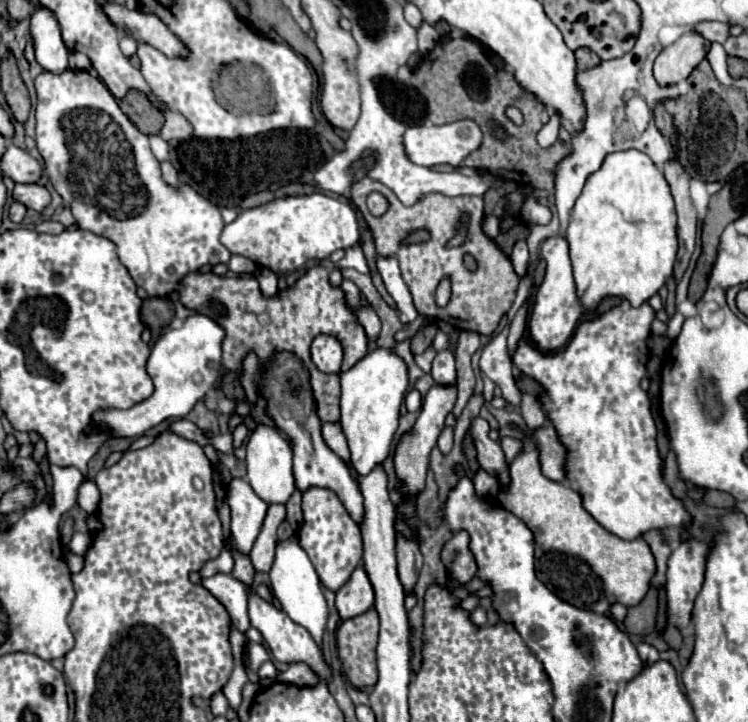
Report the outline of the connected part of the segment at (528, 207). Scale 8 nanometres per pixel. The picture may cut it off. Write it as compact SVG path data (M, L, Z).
M528 197L522 205L520 219L526 224L547 224L552 218L548 207L540 205L534 197Z

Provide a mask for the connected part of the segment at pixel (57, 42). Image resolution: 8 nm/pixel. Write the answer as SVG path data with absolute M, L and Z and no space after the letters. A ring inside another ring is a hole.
M36 9L30 21L30 31L34 37L36 61L50 73L62 73L62 69L68 69L68 49L64 47L58 21L50 9Z

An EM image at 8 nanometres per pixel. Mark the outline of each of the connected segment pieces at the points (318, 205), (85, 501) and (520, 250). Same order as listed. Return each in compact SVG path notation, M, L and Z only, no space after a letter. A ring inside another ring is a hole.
M324 193L272 199L260 207L242 211L222 231L222 245L228 251L244 255L276 275L296 271L308 261L324 261L334 251L352 247L358 241L360 231L352 207Z
M86 479L82 485L80 485L80 491L78 491L78 505L82 509L92 509L96 511L98 509L98 501L100 501L100 491L96 487L94 481Z
M518 241L512 249L512 255L510 255L510 261L512 261L512 267L514 271L518 273L518 277L524 277L526 269L528 269L528 261L530 261L530 253L528 253L528 245L526 241Z

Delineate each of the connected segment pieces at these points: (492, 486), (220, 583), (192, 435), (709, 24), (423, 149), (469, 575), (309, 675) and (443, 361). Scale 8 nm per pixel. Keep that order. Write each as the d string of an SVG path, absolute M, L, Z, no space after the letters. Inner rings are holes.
M480 469L480 471L474 475L474 489L476 489L476 495L478 495L478 497L494 495L494 493L498 491L498 479Z
M216 573L214 577L210 579L202 579L200 585L204 589L208 589L224 607L226 611L230 613L230 619L232 623L244 633L250 623L246 619L246 587L244 583L232 579L232 575L224 575L224 573ZM242 617L242 619L240 619Z
M186 419L172 423L170 431L178 433L178 435L190 439L190 441L198 441L200 445L206 445L206 443L208 443L208 437L206 437L206 435L204 435L196 425L194 425L194 423L190 423L190 421L186 421Z
M702 21L698 23L694 29L706 37L708 41L716 41L716 43L724 43L730 37L730 27L732 23L720 23L720 21Z
M462 119L462 121L454 121L454 123L446 123L446 125L418 125L418 127L408 127L408 131L404 133L404 145L406 145L406 153L410 155L410 159L418 165L462 165L464 159L474 153L480 145L482 145L482 131L478 127L476 121L472 119Z
M458 531L442 549L442 563L446 567L446 573L456 579L458 583L468 583L476 577L476 561L470 553L470 537L466 531Z
M292 663L288 667L288 671L284 673L278 673L278 681L280 683L292 683L292 685L298 685L298 687L314 687L318 677L314 675L314 671L310 667L306 667L304 663Z
M440 351L432 361L432 379L436 385L454 385L456 381L456 359L452 351Z

